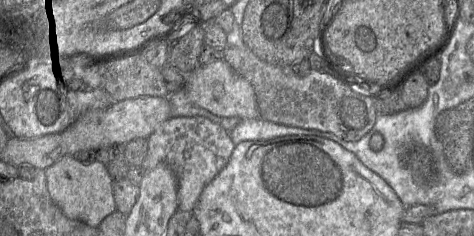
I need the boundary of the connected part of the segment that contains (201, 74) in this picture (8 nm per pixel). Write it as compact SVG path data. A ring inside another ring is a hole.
M225 60L200 65L186 75L185 92L191 102L219 117L256 119L259 117L256 95L251 83L239 75Z

